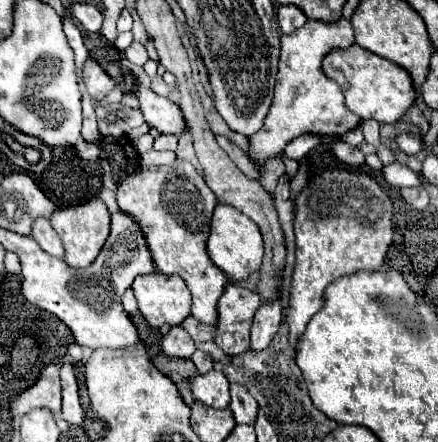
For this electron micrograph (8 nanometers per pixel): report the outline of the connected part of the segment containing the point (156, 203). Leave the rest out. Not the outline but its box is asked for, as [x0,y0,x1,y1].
[117,160,229,326]

